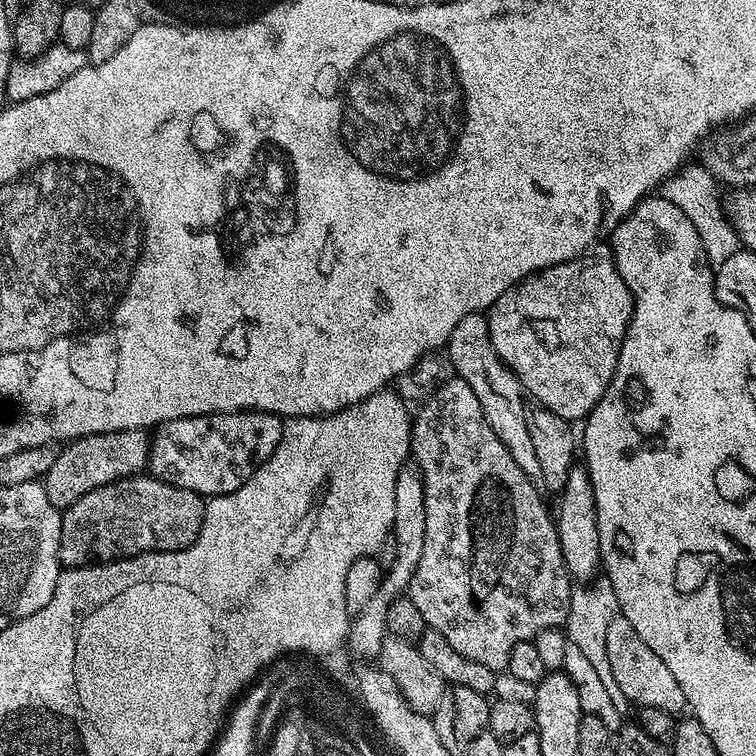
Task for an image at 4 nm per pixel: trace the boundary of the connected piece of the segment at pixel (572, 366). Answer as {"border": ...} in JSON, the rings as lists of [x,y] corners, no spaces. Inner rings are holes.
{"border":[[[597,242],[584,255],[556,264],[553,268],[544,268],[541,272],[533,272],[531,276],[521,280],[515,288],[506,290],[506,294],[502,294],[492,303],[490,315],[488,316],[488,329],[490,330],[490,340],[500,360],[504,362],[506,367],[511,368],[513,374],[519,378],[520,387],[524,389],[525,393],[531,399],[533,396],[536,399],[535,403],[539,407],[549,408],[550,411],[558,414],[566,421],[580,422],[592,413],[594,406],[602,398],[602,394],[610,386],[610,382],[614,378],[614,370],[618,366],[618,354],[631,317],[632,292],[626,286],[622,274],[618,274],[618,266],[612,258],[609,245],[604,242]]]}

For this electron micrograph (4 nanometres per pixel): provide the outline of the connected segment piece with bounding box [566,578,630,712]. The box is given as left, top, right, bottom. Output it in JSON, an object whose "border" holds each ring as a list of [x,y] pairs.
{"border":[[[597,578],[587,586],[573,587],[566,635],[569,645],[575,651],[577,648],[581,658],[592,667],[592,672],[596,675],[596,680],[600,683],[605,698],[612,703],[613,710],[624,712],[630,708],[630,702],[626,698],[626,694],[622,694],[622,689],[618,687],[618,681],[614,679],[614,673],[610,670],[610,658],[606,658],[606,626],[610,626],[610,622],[614,622],[619,611],[618,598],[607,578]]]}

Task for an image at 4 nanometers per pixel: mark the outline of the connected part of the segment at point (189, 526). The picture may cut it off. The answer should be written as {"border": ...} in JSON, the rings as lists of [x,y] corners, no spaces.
{"border":[[[151,474],[127,476],[110,482],[98,490],[90,490],[78,502],[63,509],[60,521],[60,545],[58,554],[64,568],[84,568],[88,564],[102,564],[109,560],[124,560],[128,556],[137,556],[143,552],[173,552],[188,548],[198,538],[204,521],[205,497],[174,486],[170,482]]]}

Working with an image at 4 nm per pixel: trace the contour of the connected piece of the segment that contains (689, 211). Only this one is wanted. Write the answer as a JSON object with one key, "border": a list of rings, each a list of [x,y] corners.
{"border":[[[702,164],[684,165],[675,175],[669,176],[660,187],[660,194],[674,203],[674,206],[690,220],[702,241],[709,264],[716,268],[720,267],[722,262],[726,262],[740,246],[736,232],[726,215],[722,198],[720,200],[718,196],[718,190],[720,190],[718,182]]]}

